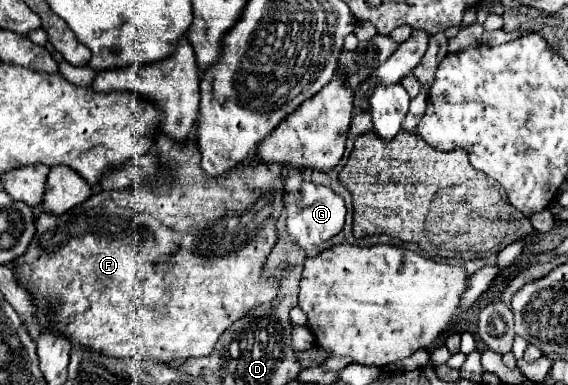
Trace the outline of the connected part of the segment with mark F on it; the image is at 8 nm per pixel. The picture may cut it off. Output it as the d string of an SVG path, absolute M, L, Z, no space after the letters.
M340 64L336 66L336 76L324 86L324 92L320 92L320 96L314 96L312 100L308 100L308 104L300 104L300 112L292 112L292 116L288 116L288 120L284 120L284 124L280 124L280 128L276 128L276 132L272 132L272 136L268 136L268 140L262 140L256 148L256 156L260 160L252 160L248 164L240 164L240 168L234 168L232 172L228 172L228 176L220 176L220 178L212 178L208 176L202 168L200 168L200 152L198 146L194 144L194 134L190 132L188 140L184 144L176 144L170 136L166 136L162 130L158 130L154 134L154 142L156 142L156 152L158 152L158 176L166 176L172 178L172 184L136 184L128 190L112 190L112 192L96 192L92 194L84 204L68 210L66 214L54 216L48 212L42 212L38 216L36 222L36 234L30 242L30 246L26 248L26 252L16 260L16 278L18 282L38 300L38 304L42 306L42 312L48 308L48 304L58 302L60 306L52 312L50 316L50 324L60 330L64 336L68 336L72 340L74 346L82 346L106 356L116 356L116 358L156 358L160 362L172 362L176 358L186 360L188 356L208 356L214 348L214 344L218 342L220 334L236 320L240 320L248 310L252 310L258 304L270 302L276 294L278 294L278 280L276 278L262 278L262 268L264 262L268 258L268 254L272 252L272 248L278 242L276 236L276 220L280 216L280 212L284 210L284 178L282 178L282 170L284 164L294 166L294 168L334 168L338 164L338 160L344 154L346 148L346 138L348 138L348 128L350 128L350 120L352 120L352 110L354 110L354 90L348 88L348 84L344 84L346 80L346 72L340 72Z

